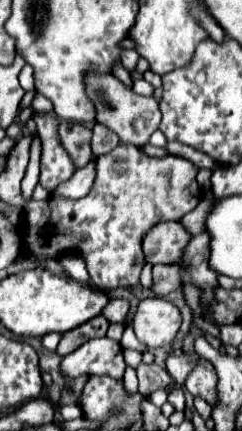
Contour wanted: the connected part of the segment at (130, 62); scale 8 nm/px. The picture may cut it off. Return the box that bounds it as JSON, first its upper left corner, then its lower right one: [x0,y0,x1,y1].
[121,50,139,72]

